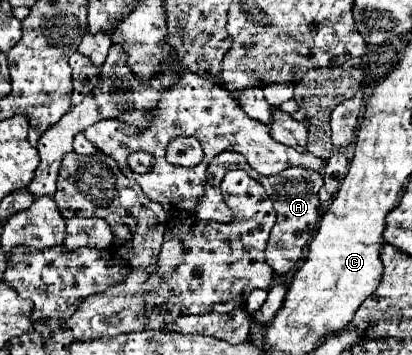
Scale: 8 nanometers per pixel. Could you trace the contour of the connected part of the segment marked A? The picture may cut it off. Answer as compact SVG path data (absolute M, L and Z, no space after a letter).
M287 168L273 178L255 178L261 182L277 210L277 224L271 230L265 248L265 262L273 268L275 276L285 276L295 268L295 264L303 258L303 248L309 244L315 226L319 222L319 188L321 188L321 174L315 170L303 168Z

